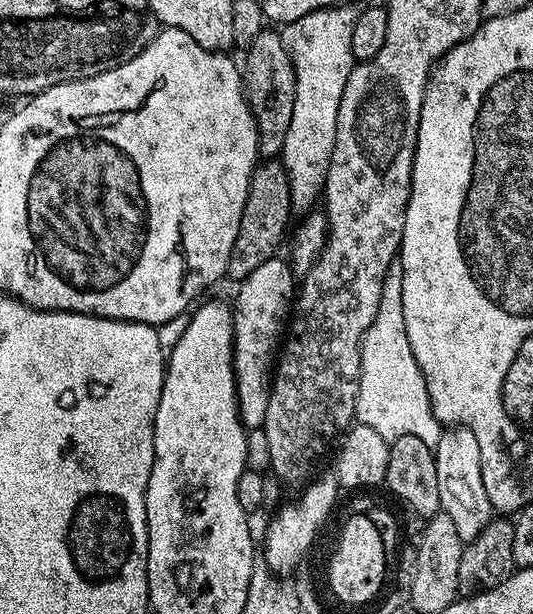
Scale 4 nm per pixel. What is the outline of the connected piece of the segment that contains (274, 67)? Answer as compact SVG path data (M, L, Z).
M266 29L251 41L244 52L243 82L245 100L249 102L251 113L257 126L257 153L262 160L273 161L283 149L287 129L291 129L291 113L295 113L295 69L280 34Z

